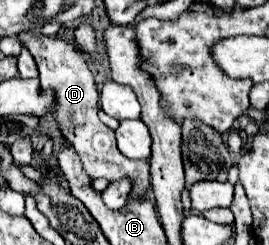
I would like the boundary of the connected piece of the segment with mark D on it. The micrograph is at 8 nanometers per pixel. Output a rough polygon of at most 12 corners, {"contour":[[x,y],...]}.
{"contour":[[19,40],[53,92],[51,114],[95,180],[151,188],[149,162],[123,156],[99,90],[75,44]]}

